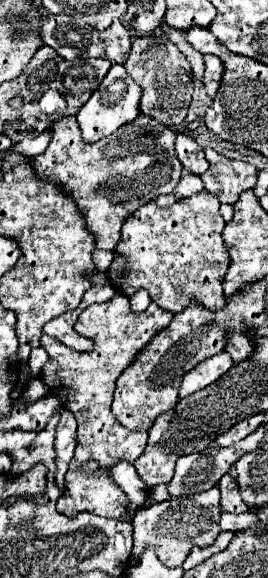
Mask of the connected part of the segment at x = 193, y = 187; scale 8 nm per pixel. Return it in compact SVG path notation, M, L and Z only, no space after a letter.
M182 172L182 178L180 178L180 182L178 182L178 186L176 186L176 190L172 192L172 194L166 194L166 196L158 196L158 200L156 200L156 204L158 206L172 206L174 202L178 202L178 200L182 200L182 198L188 198L188 196L192 196L192 194L198 194L198 192L202 192L204 190L204 184L202 184L202 178L200 176L194 176L194 174L190 174L190 172Z

